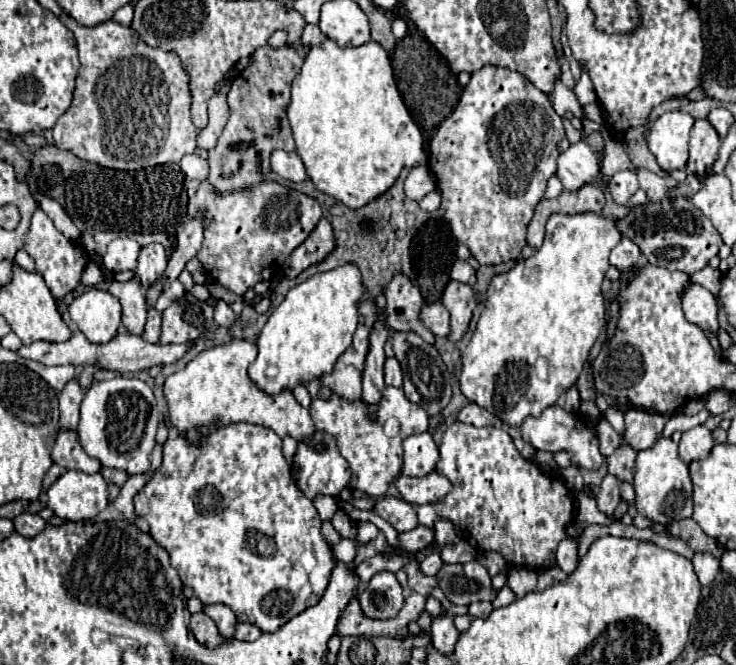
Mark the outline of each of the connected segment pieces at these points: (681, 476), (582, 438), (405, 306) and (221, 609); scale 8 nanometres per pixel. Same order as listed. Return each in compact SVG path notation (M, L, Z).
M661 437L655 443L655 447L637 453L633 487L635 487L637 513L653 523L671 525L673 521L687 519L693 513L693 497L691 497L693 489L691 489L689 467L679 459L677 445L671 439Z
M553 405L553 407L543 409L539 417L525 417L519 431L521 431L521 437L539 451L555 453L555 451L567 449L571 453L573 465L577 465L577 467L599 469L605 463L605 457L599 453L599 441L597 441L595 429L581 415L571 415L563 407Z
M397 273L397 277L393 277L393 281L385 287L385 295L387 295L385 313L389 327L395 331L415 331L417 335L433 343L435 335L419 319L423 307L419 287L403 273Z
M217 603L217 605L207 605L207 607L205 607L205 613L217 623L219 633L221 633L225 639L233 639L237 619L235 619L235 613L233 613L227 605L221 605L221 603Z

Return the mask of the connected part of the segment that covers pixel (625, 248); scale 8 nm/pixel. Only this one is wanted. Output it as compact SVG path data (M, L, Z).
M623 237L621 243L611 251L609 261L619 271L625 271L625 269L629 269L633 265L643 265L645 263L645 257L643 257L643 253L637 249L637 245L633 241L629 241L627 237Z

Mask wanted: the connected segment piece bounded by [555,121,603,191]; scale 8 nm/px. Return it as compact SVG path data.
M587 121L585 123L587 139L571 145L557 159L557 177L561 179L567 191L577 191L585 183L593 183L599 171L599 151L603 149L601 125Z

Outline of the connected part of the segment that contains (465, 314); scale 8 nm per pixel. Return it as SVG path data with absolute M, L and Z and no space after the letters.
M449 281L445 291L443 291L441 303L451 313L451 333L447 335L447 339L449 341L459 341L469 327L471 313L473 313L475 303L477 303L475 295L473 295L473 289L465 283Z

